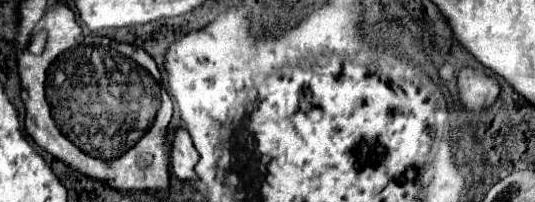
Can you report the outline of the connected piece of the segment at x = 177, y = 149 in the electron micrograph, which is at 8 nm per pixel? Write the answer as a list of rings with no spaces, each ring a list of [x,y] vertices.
[[[180,128],[176,132],[176,138],[172,142],[172,172],[180,182],[198,182],[198,174],[196,174],[196,164],[198,164],[198,150],[192,144],[190,134]]]

